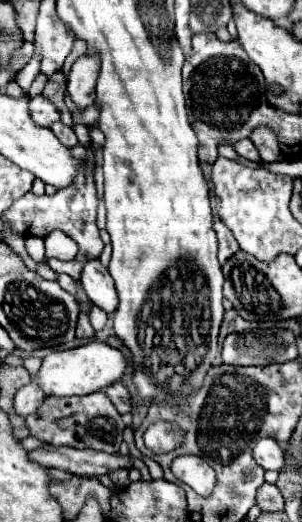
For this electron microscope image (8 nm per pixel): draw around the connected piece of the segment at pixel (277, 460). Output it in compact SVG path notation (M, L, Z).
M261 439L253 449L253 459L263 469L281 471L285 467L285 455L283 449L277 445L275 439Z

